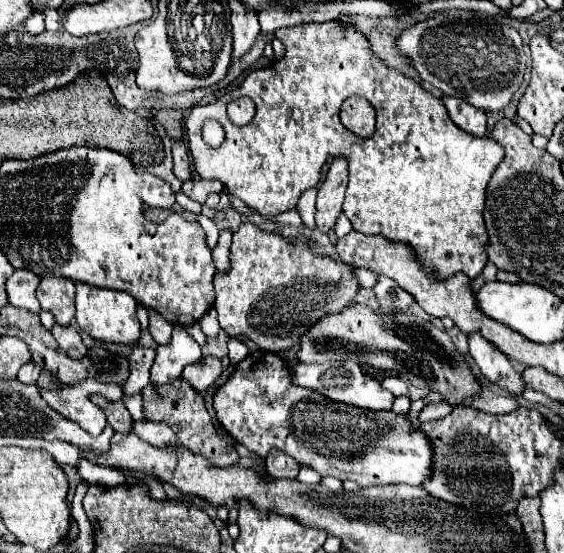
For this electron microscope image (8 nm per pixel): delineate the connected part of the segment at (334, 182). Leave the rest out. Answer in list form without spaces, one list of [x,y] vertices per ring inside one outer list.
[[[337,156],[331,162],[327,178],[319,186],[319,194],[317,194],[315,222],[321,232],[329,232],[341,212],[345,190],[347,190],[347,178],[349,178],[347,160],[345,160],[345,156]]]

